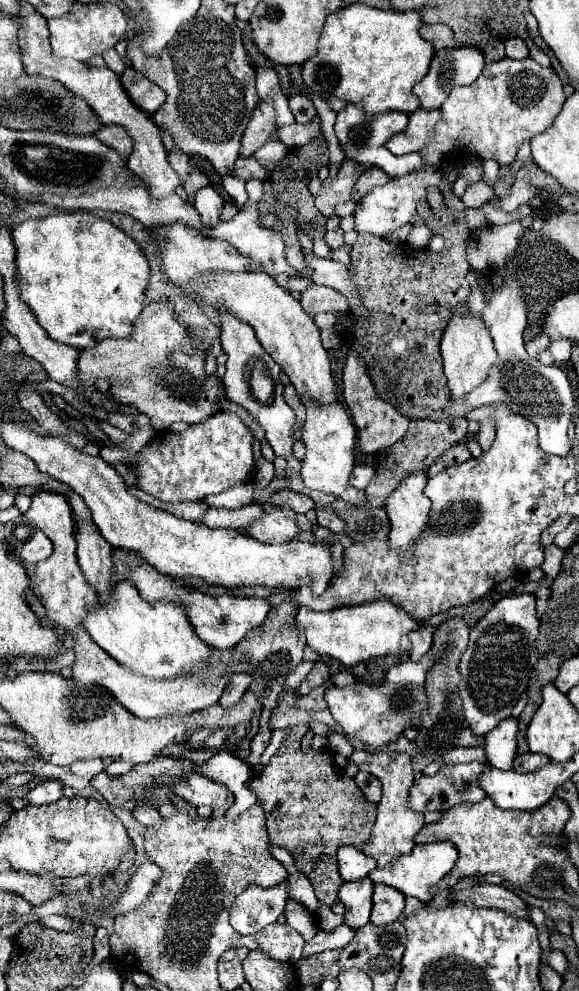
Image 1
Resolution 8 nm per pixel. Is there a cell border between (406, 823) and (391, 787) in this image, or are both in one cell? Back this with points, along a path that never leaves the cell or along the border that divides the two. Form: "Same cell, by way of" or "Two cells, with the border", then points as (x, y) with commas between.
Same cell, by way of (397, 805)

